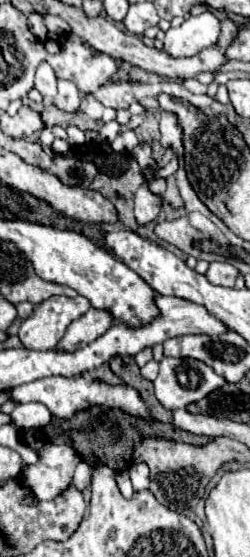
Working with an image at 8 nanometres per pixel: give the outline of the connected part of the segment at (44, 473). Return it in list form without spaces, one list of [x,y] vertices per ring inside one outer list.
[[[33,431],[25,433],[27,445],[37,451],[39,461],[35,465],[23,467],[19,477],[23,483],[33,489],[33,493],[41,499],[55,499],[63,489],[67,489],[73,481],[75,465],[81,461],[73,447],[53,447],[51,443],[41,443],[33,439]]]

